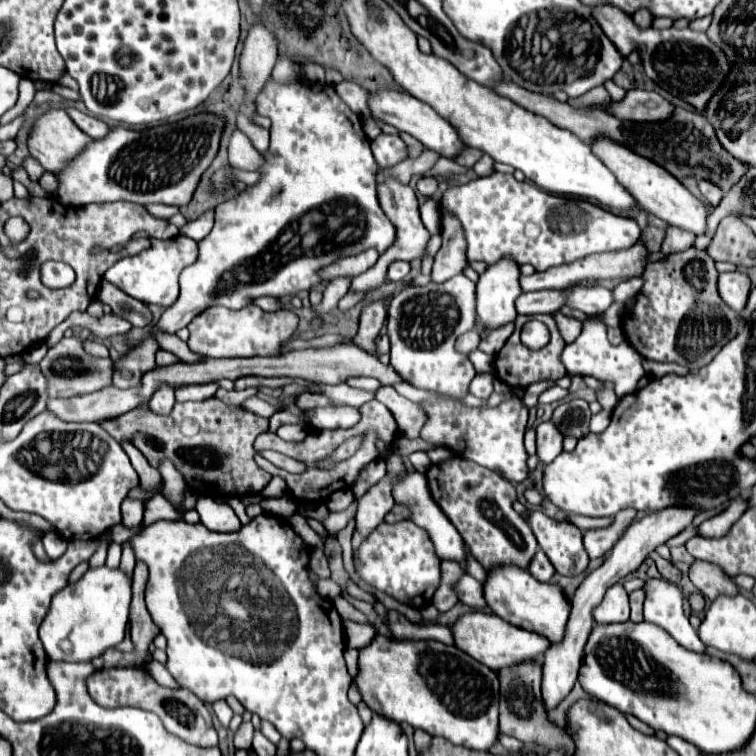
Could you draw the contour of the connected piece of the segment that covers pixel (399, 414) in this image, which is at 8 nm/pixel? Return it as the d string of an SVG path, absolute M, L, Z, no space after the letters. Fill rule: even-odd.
M381 386L375 392L375 400L379 400L381 404L385 404L391 410L391 414L395 416L395 420L399 424L399 432L403 436L409 439L419 437L423 424L427 422L427 412L419 404L403 398L391 386Z

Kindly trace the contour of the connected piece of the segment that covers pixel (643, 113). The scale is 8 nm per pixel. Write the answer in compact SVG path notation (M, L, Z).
M629 90L621 102L611 102L609 110L619 120L659 122L659 120L667 120L673 114L675 106L657 92Z

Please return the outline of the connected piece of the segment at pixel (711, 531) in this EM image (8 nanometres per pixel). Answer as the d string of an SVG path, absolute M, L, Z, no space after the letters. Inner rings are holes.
M737 496L727 510L723 510L721 514L701 522L697 526L697 536L703 536L703 538L721 538L723 534L727 534L731 530L731 526L743 516L743 512L747 510L747 504L749 498L747 496Z

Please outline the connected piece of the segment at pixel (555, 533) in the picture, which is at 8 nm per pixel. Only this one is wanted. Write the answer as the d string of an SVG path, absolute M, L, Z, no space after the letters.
M535 510L529 514L529 526L559 574L579 576L585 572L589 556L583 546L583 532L575 524L557 522Z

